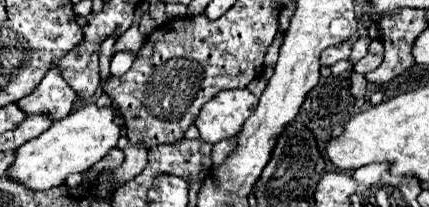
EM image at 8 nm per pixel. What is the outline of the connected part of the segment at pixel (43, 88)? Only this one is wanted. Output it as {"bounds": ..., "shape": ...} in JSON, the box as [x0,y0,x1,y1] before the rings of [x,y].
{"bounds":[18,66,76,120],"shape":[[[52,66],[44,76],[44,80],[38,84],[38,88],[34,88],[34,92],[18,100],[18,104],[20,108],[24,108],[28,116],[48,112],[54,120],[58,120],[62,116],[68,116],[68,112],[72,112],[74,100],[76,92],[62,76],[62,70]]]}

